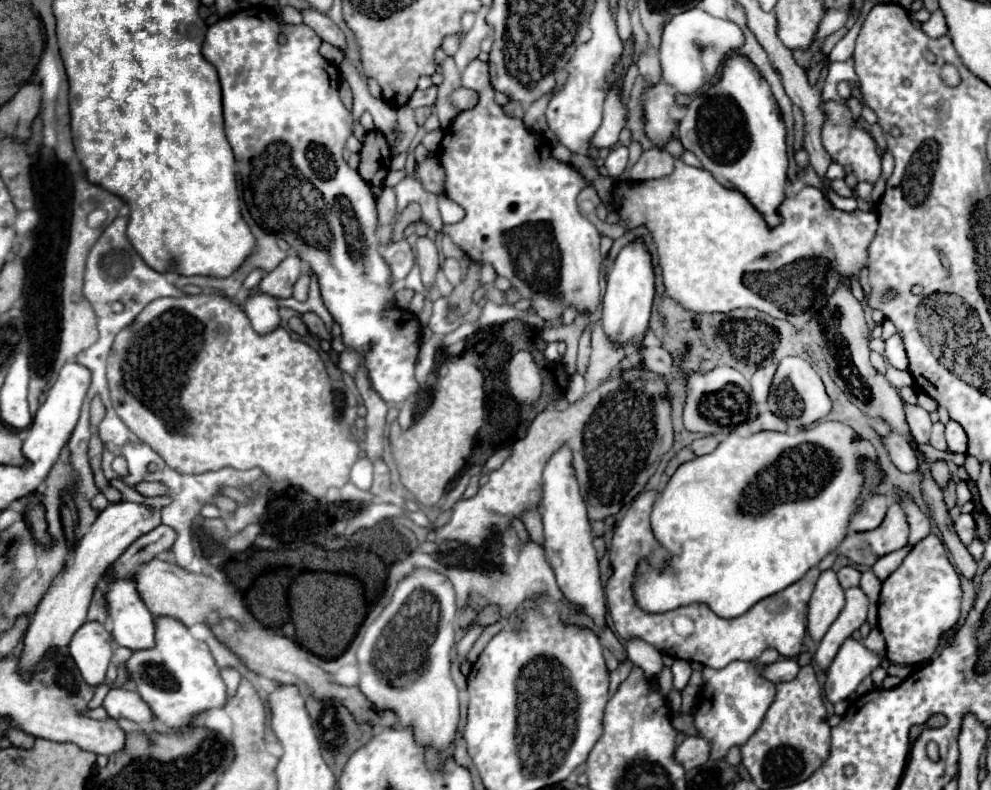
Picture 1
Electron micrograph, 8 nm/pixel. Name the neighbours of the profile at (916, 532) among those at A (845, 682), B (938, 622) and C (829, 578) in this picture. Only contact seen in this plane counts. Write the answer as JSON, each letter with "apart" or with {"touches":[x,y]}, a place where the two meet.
{"A":"apart","B":{"touches":[921,540]},"C":"apart"}

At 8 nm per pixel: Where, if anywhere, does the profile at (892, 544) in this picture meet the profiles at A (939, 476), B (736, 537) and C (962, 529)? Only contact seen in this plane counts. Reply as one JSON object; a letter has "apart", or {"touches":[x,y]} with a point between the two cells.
{"A":"apart","B":{"touches":[841,541]},"C":"apart"}

